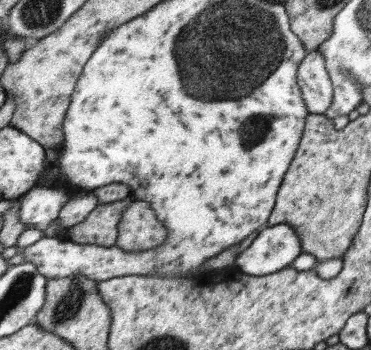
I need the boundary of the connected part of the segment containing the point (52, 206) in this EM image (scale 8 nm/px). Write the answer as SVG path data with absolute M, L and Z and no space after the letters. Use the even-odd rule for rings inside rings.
M48 186L32 187L22 195L22 206L18 212L19 220L34 226L34 230L44 233L50 224L59 218L62 207L72 194L60 188Z

